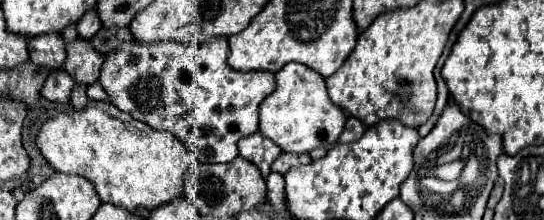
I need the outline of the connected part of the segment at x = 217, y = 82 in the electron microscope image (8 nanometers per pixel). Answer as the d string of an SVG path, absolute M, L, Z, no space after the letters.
M216 37L216 41L204 41L200 47L180 45L178 41L144 45L136 39L124 41L120 49L106 53L100 69L100 85L104 87L108 101L120 111L130 113L134 119L148 123L154 129L170 131L176 139L192 151L198 163L228 163L238 155L238 141L258 131L258 107L274 91L274 75L264 71L236 71L226 63L228 37Z

